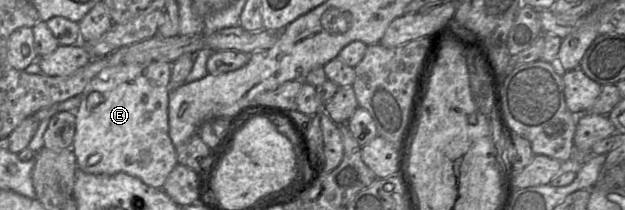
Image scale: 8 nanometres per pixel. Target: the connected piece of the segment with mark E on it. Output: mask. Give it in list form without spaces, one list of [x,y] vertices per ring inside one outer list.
[[[163,61],[107,67],[85,86],[75,113],[76,130],[71,147],[80,170],[96,175],[124,172],[139,178],[146,185],[162,188],[178,164],[168,126],[171,67],[171,63]]]

